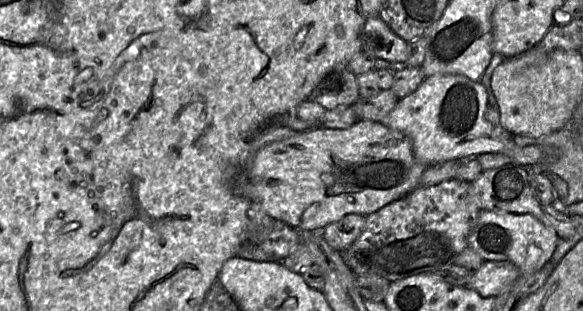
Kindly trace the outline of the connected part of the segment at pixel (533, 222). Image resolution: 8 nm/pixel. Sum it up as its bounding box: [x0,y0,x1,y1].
[468,211,560,278]

